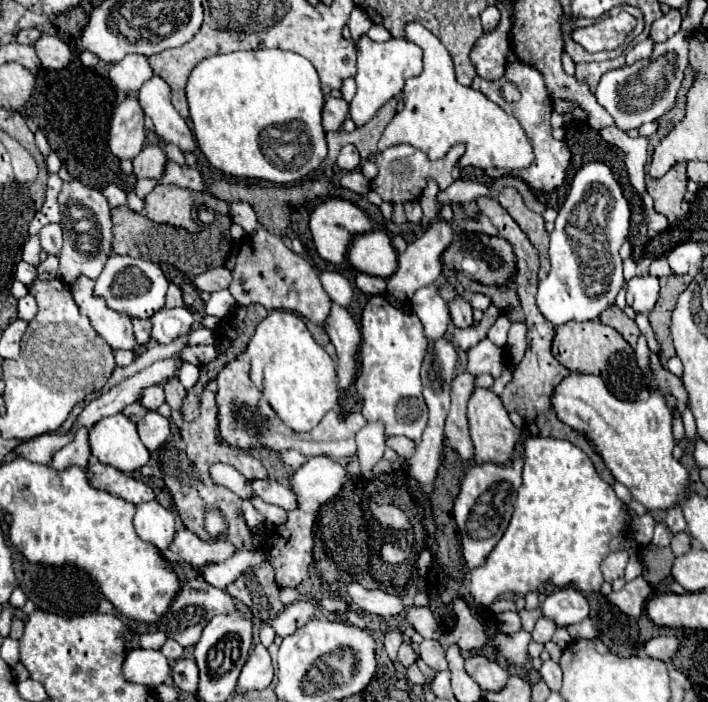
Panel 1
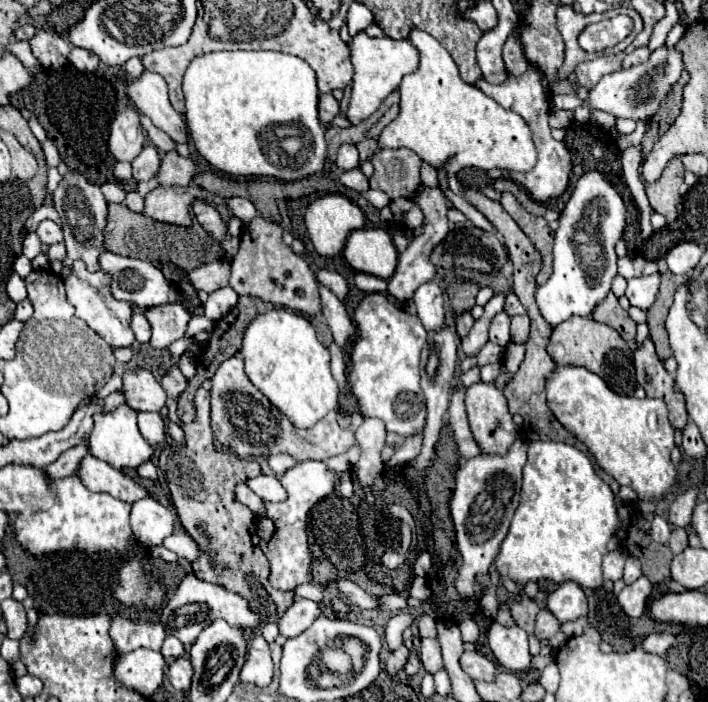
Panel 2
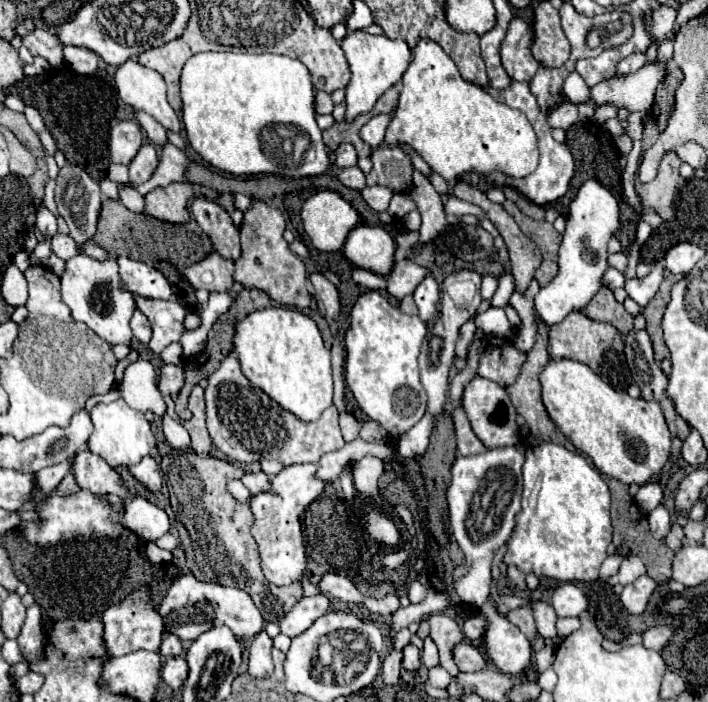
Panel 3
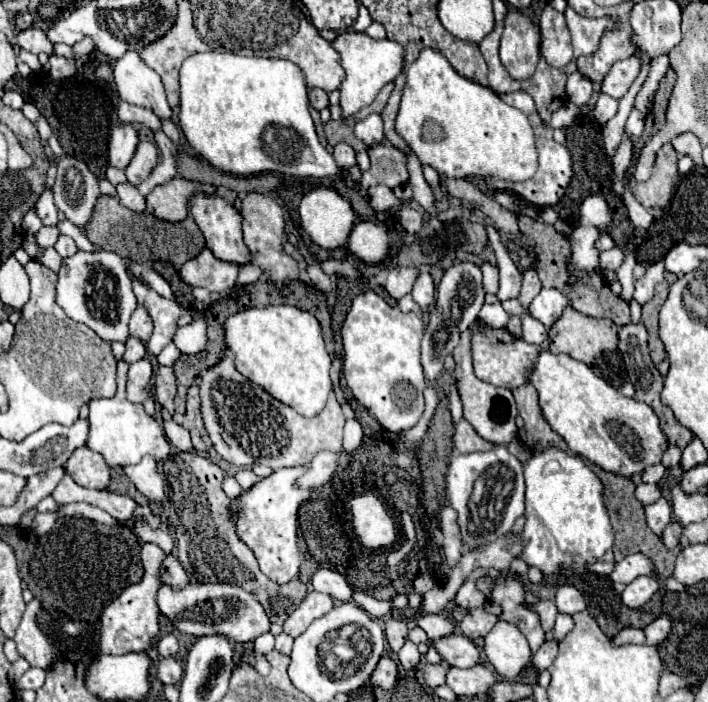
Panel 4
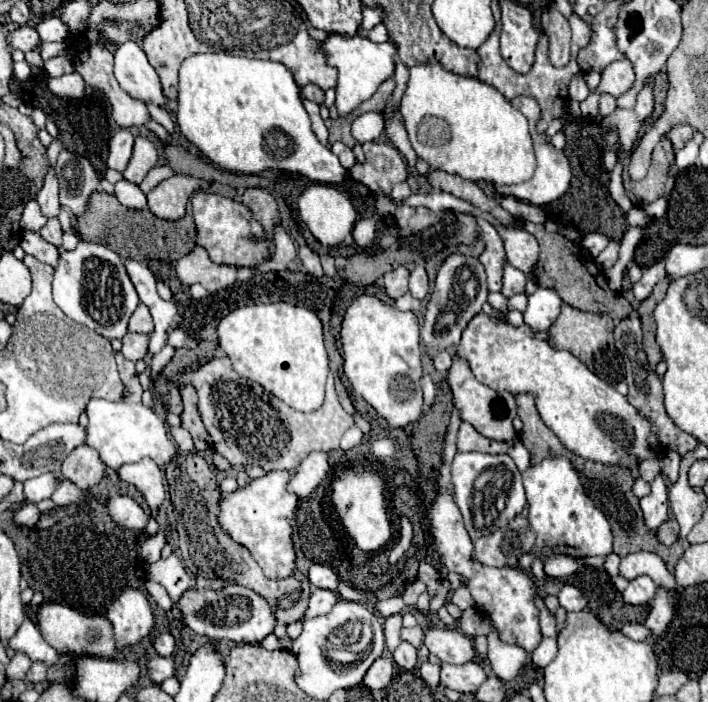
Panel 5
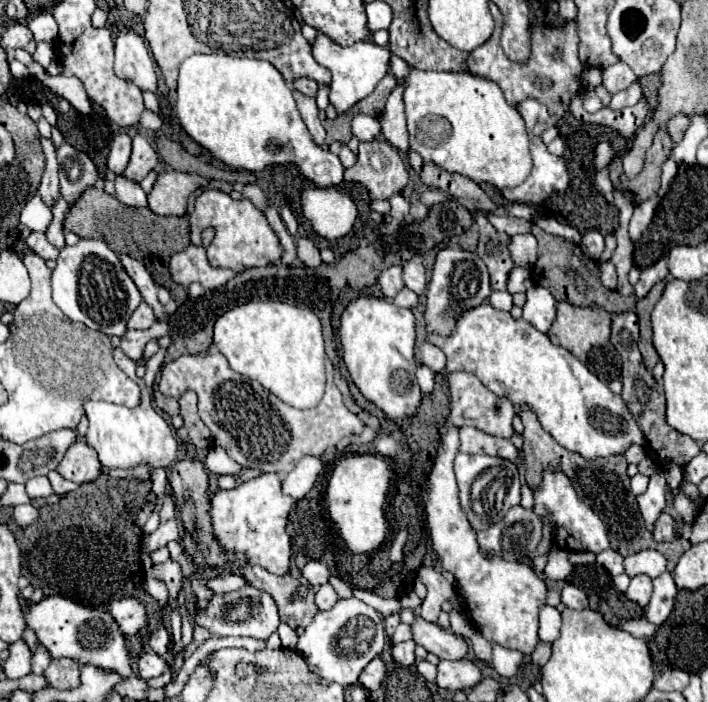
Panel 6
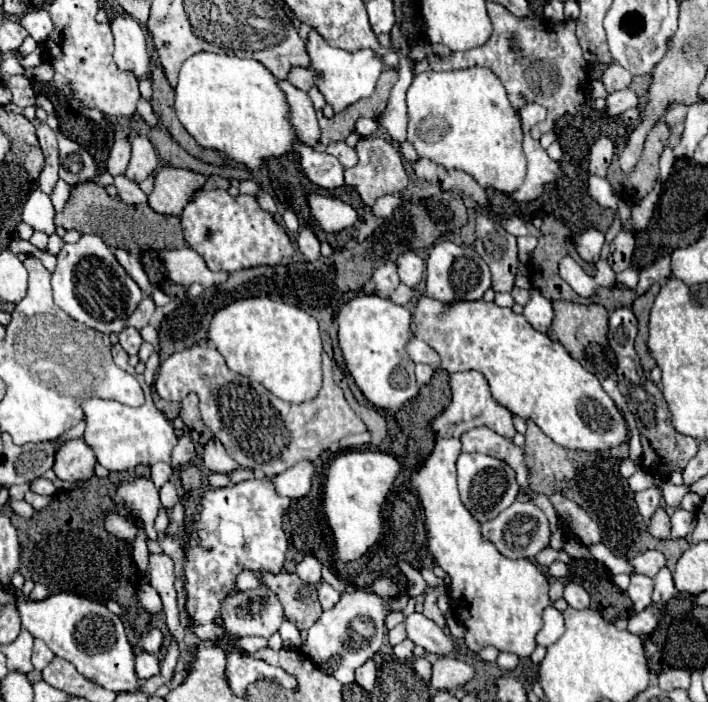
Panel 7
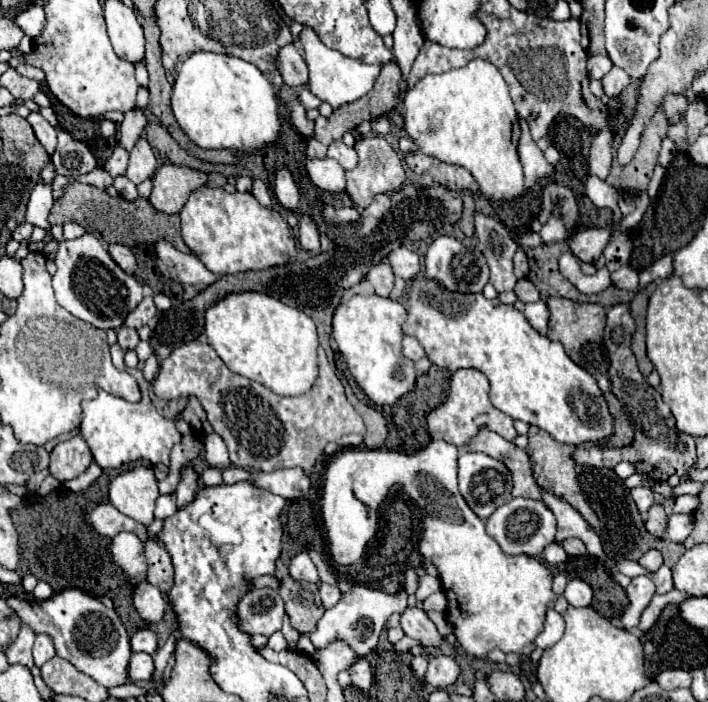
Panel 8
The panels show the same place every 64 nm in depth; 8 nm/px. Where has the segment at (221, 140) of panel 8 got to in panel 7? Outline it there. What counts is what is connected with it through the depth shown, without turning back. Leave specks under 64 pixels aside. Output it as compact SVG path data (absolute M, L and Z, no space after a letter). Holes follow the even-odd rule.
M212 52L190 56L180 68L174 106L182 126L200 146L218 150L250 170L258 168L268 158L296 152L302 158L304 174L316 186L334 190L344 184L344 168L336 156L318 152L298 138L290 124L288 100L278 86L278 78L258 60Z

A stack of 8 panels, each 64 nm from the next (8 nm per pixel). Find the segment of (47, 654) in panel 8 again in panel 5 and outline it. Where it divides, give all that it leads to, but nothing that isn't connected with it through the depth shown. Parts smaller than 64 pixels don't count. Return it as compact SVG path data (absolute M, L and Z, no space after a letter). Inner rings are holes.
M34 662L32 668L26 672L24 676L24 682L28 684L38 684L38 682L46 682L46 666L42 662Z

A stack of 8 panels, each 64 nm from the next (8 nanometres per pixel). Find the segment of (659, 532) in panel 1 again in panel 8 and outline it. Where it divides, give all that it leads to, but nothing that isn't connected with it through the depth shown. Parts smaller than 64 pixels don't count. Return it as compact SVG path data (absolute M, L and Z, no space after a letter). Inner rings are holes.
M632 488L630 494L632 494L632 498L634 498L634 502L636 502L638 510L640 510L640 514L646 516L648 508L654 504L654 492L650 488Z

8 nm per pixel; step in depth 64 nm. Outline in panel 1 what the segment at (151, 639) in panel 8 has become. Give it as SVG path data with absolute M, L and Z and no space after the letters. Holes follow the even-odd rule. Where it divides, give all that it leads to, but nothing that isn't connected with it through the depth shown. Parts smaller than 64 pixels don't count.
M166 640L164 648L162 648L162 654L164 654L168 660L178 660L178 658L182 658L184 648L182 648L176 640Z

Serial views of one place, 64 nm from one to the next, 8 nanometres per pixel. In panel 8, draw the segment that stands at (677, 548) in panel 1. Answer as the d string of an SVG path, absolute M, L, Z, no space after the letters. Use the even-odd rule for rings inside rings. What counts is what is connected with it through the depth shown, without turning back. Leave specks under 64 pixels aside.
M654 504L648 512L648 520L646 520L646 528L652 536L656 538L662 538L664 532L666 532L666 526L668 526L668 518L666 518L666 512L660 504Z

